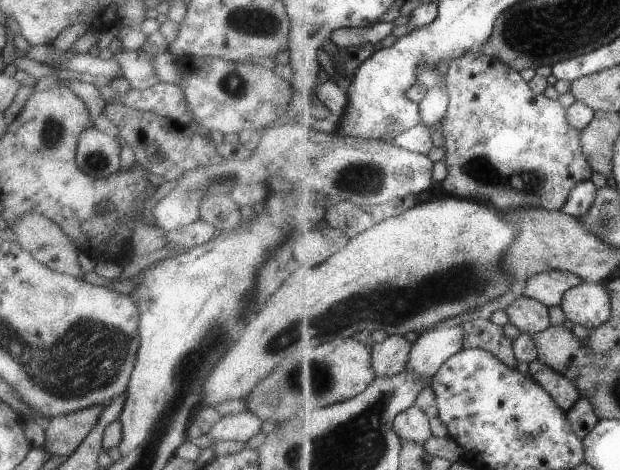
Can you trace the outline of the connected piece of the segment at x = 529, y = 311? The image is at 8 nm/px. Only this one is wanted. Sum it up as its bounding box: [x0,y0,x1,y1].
[505,296,551,333]

